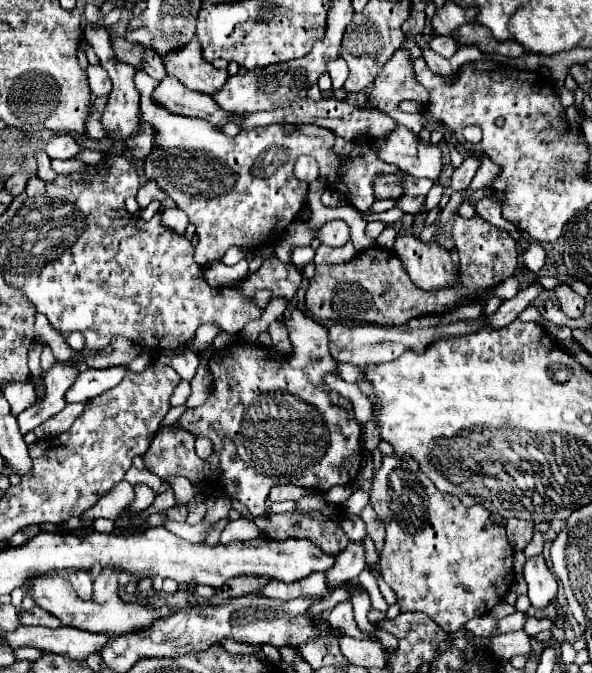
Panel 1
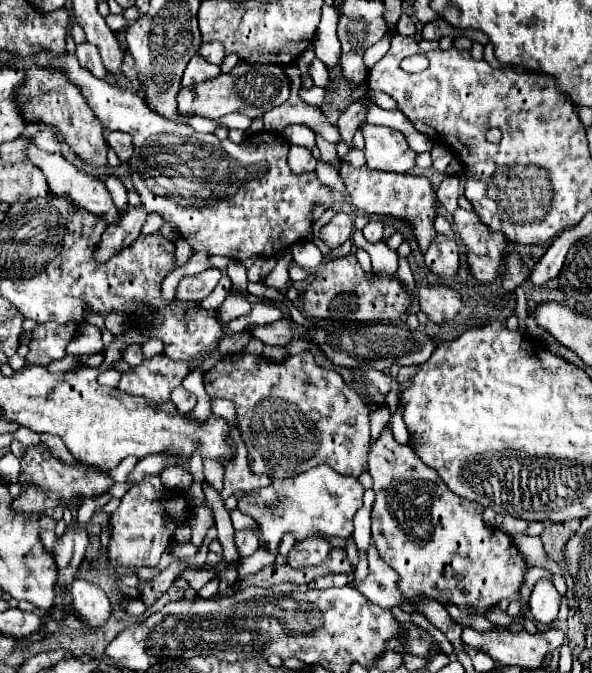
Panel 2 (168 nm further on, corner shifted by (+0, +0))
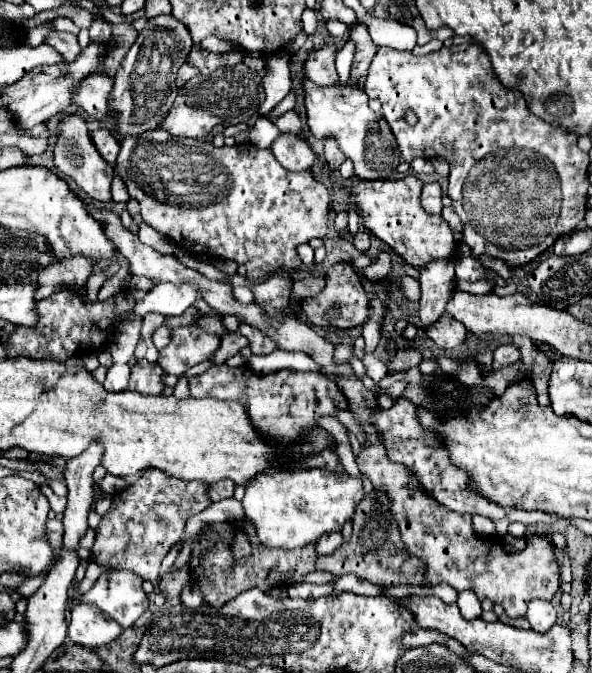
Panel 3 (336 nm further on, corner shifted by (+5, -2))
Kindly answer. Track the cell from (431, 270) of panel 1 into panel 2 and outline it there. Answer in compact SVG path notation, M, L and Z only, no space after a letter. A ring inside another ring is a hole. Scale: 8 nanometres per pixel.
M427 286L419 290L419 304L421 304L421 312L425 312L433 324L441 326L445 322L451 322L459 314L461 298L453 288Z

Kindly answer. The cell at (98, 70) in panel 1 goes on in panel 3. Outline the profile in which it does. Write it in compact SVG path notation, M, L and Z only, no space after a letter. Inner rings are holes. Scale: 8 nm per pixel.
M52 32L46 42L52 48L56 48L68 62L74 62L74 58L82 52L76 36L74 34L68 34L68 32Z

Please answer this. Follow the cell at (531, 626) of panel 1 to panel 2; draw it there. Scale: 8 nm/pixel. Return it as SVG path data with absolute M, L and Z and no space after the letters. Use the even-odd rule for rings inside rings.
M491 608L491 610L487 610L483 616L485 616L489 622L501 624L501 626L509 626L511 620L513 620L507 612L503 612L503 610L499 610L499 608Z

